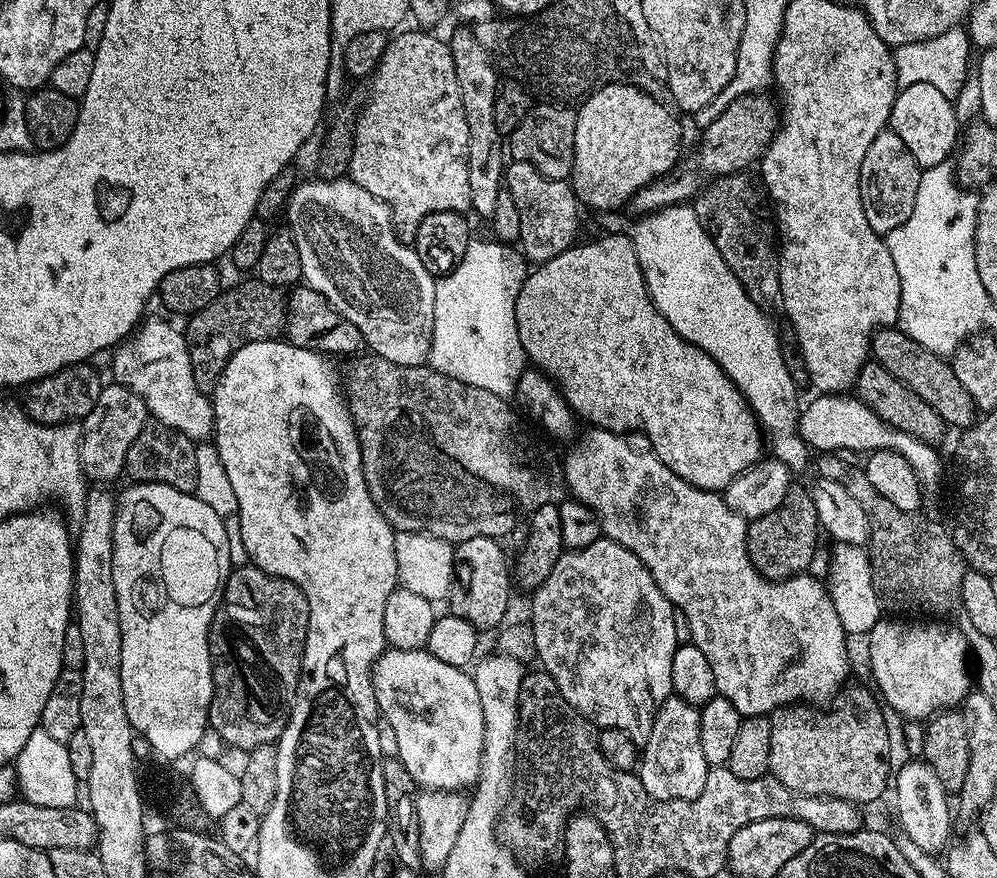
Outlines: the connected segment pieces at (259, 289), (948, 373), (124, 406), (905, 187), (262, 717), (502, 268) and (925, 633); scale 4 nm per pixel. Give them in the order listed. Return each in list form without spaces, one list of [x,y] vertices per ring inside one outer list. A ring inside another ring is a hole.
[[[251,278],[245,284],[237,288],[221,291],[210,306],[206,306],[197,315],[187,321],[188,328],[183,329],[184,340],[188,343],[190,354],[190,366],[194,374],[194,382],[198,390],[211,394],[216,388],[216,380],[222,374],[226,362],[240,349],[250,342],[262,342],[263,340],[275,340],[283,333],[284,314],[286,311],[286,296],[281,289],[272,288],[269,284],[260,283],[259,279]]]
[[[885,326],[876,329],[872,334],[871,359],[876,360],[898,382],[910,386],[918,398],[923,398],[938,410],[938,414],[944,420],[949,429],[963,430],[971,428],[974,423],[974,405],[972,399],[962,390],[962,382],[954,374],[951,363],[943,356],[935,356],[930,350],[918,346],[906,333],[900,331],[896,326]]]
[[[108,382],[103,385],[94,410],[84,417],[80,434],[80,461],[85,477],[100,486],[108,486],[119,476],[125,475],[126,450],[134,443],[134,438],[150,422],[148,407],[124,384]]]
[[[890,130],[882,131],[874,142],[870,142],[870,150],[866,150],[866,158],[862,158],[860,171],[860,197],[862,210],[866,210],[866,222],[870,222],[870,230],[882,237],[898,230],[906,218],[910,218],[910,210],[914,210],[914,198],[918,198],[918,182],[921,174],[920,163],[906,150],[906,142],[898,138]]]
[[[236,566],[228,573],[224,594],[208,629],[212,655],[212,701],[208,707],[208,722],[229,749],[241,748],[244,754],[263,744],[275,745],[288,725],[308,633],[308,600],[304,591],[294,582],[266,574],[255,566],[247,567]]]
[[[495,238],[487,239],[469,239],[466,246],[466,254],[462,254],[460,265],[453,272],[441,275],[436,281],[436,289],[434,290],[434,326],[432,327],[432,345],[428,351],[428,364],[435,372],[446,374],[458,382],[466,382],[470,386],[478,386],[478,390],[490,390],[490,394],[498,394],[508,398],[515,393],[520,376],[526,370],[524,347],[522,346],[522,338],[518,338],[518,326],[516,325],[516,303],[518,302],[518,294],[524,285],[524,279],[529,274],[530,264],[529,261],[525,260],[523,251],[519,247],[513,246],[508,242],[501,242]]]
[[[882,618],[866,633],[868,664],[876,679],[875,691],[884,696],[905,721],[924,722],[938,712],[955,709],[963,705],[973,687],[968,640],[959,627],[952,625],[951,628],[948,624],[936,618]]]

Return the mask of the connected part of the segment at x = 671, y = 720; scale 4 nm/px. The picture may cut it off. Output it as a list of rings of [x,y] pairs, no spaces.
[[[675,694],[660,704],[656,711],[650,738],[638,761],[638,775],[649,798],[654,800],[693,800],[706,786],[709,764],[702,754],[700,708]]]

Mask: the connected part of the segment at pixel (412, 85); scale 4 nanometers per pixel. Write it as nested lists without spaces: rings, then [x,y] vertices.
[[[416,30],[420,32],[400,32],[389,39],[386,50],[378,62],[376,71],[370,77],[372,92],[367,93],[366,103],[359,109],[356,117],[356,141],[354,142],[354,154],[350,154],[350,166],[347,175],[362,190],[374,194],[383,204],[387,204],[392,211],[392,229],[395,230],[397,238],[409,246],[415,245],[418,226],[426,214],[434,214],[438,210],[450,210],[451,212],[467,213],[471,209],[470,202],[470,181],[466,174],[466,154],[468,153],[468,127],[464,117],[464,107],[462,106],[462,90],[458,90],[458,74],[454,74],[454,58],[452,49],[447,39],[439,40],[436,36],[431,36],[431,31]]]

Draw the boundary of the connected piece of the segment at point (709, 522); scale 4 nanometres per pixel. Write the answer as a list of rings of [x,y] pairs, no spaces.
[[[592,428],[580,441],[578,440],[571,445],[573,448],[568,453],[563,453],[562,456],[564,481],[568,483],[571,499],[580,500],[586,506],[593,508],[600,519],[601,533],[607,539],[618,542],[618,546],[626,546],[626,550],[633,552],[646,566],[646,570],[650,570],[654,582],[658,582],[662,594],[666,594],[666,598],[672,603],[673,609],[686,614],[686,618],[689,619],[690,634],[692,635],[691,643],[696,644],[698,650],[702,650],[702,654],[706,654],[706,662],[710,662],[710,670],[714,670],[717,693],[728,699],[739,710],[741,717],[768,716],[775,712],[777,708],[785,708],[788,704],[811,702],[816,706],[824,706],[835,701],[845,685],[849,683],[847,644],[849,641],[846,639],[842,622],[838,622],[838,610],[834,610],[832,599],[828,596],[825,585],[823,583],[820,585],[812,577],[812,574],[792,576],[789,580],[779,582],[761,576],[748,557],[749,521],[739,516],[737,512],[732,512],[721,493],[707,492],[701,488],[690,486],[690,482],[678,478],[678,474],[674,474],[674,470],[670,470],[670,466],[662,463],[655,452],[651,450],[643,452],[642,449],[635,448],[628,441],[631,439],[627,435],[619,432],[608,432],[604,428]]]

